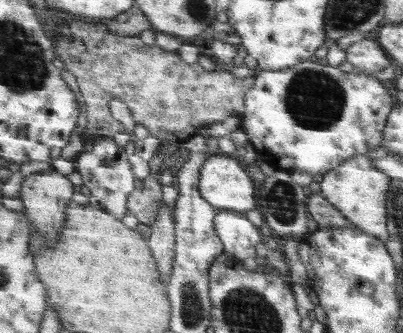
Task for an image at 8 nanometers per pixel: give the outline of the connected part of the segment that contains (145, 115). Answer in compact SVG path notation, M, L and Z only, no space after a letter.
M82 18L72 20L71 40L65 38L62 32L55 34L55 52L62 56L61 60L78 76L78 86L84 94L88 114L88 129L101 137L115 137L126 130L111 110L111 102L121 98L130 106L135 119L144 125L150 133L161 138L165 143L182 143L190 138L200 124L206 122L222 122L232 112L241 114L246 106L246 94L255 84L255 77L237 78L229 70L208 71L196 63L196 94L188 94L184 88L184 80L188 80L188 63L184 62L179 53L168 52L157 46L146 46L146 42L138 35L112 34L105 22L97 24L83 21Z

